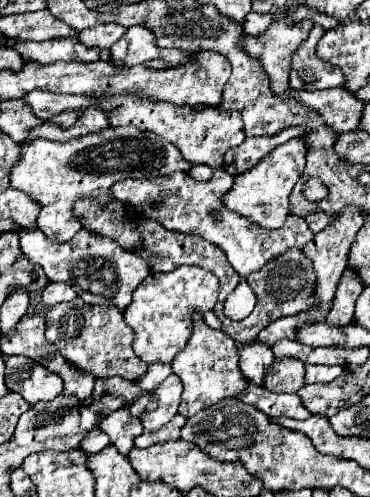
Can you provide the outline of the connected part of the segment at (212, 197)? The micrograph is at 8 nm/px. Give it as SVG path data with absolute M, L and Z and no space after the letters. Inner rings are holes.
M219 167L213 173L211 181L195 181L185 171L175 171L171 175L163 175L163 177L155 177L155 179L123 179L111 187L111 197L135 207L145 217L159 221L169 231L195 233L195 235L201 235L203 239L219 245L225 251L233 269L241 277L247 277L249 273L259 271L259 267L263 267L275 255L281 255L283 251L287 251L291 247L303 249L305 243L309 243L313 239L313 233L307 227L307 223L303 219L295 219L293 215L287 217L283 227L271 231L271 229L259 227L257 223L251 223L243 215L233 213L227 207L223 207L221 197L231 189L233 179L235 177L227 171L223 171L223 167Z

